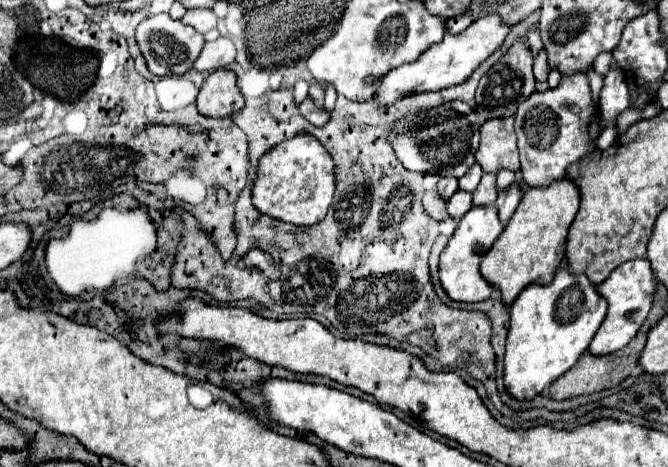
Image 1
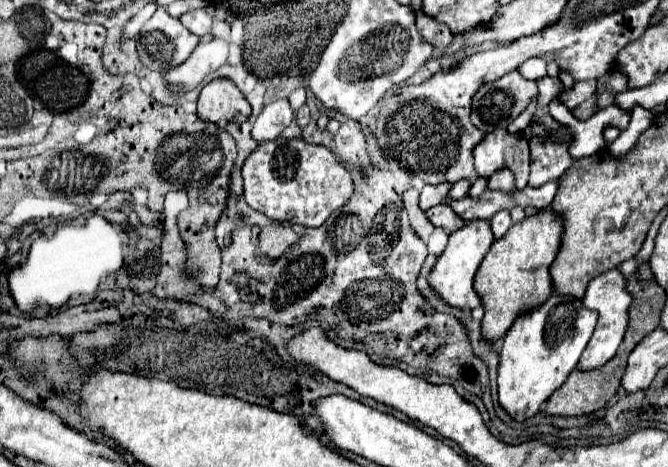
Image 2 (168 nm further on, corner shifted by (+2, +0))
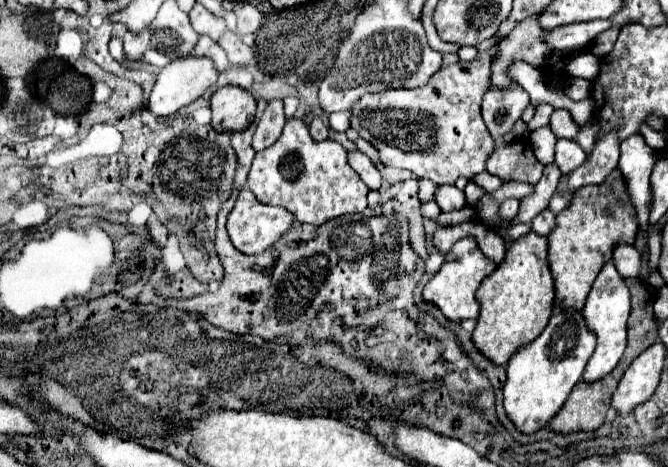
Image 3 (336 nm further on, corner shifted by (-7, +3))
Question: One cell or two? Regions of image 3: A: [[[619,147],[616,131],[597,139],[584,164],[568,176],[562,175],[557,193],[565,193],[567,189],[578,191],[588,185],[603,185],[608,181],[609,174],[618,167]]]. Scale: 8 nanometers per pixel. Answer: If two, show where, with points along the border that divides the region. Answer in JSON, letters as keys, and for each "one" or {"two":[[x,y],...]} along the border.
{"A":"one"}

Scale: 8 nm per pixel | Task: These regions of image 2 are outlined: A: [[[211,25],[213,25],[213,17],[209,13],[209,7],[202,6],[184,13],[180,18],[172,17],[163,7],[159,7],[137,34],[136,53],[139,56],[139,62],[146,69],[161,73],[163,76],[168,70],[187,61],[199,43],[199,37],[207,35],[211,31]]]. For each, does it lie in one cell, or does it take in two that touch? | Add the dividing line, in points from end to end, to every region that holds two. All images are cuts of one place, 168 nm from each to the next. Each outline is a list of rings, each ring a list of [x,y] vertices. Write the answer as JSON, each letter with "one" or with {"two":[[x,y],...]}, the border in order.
{"A":{"two":[[180,18],[180,22],[198,37]]}}

